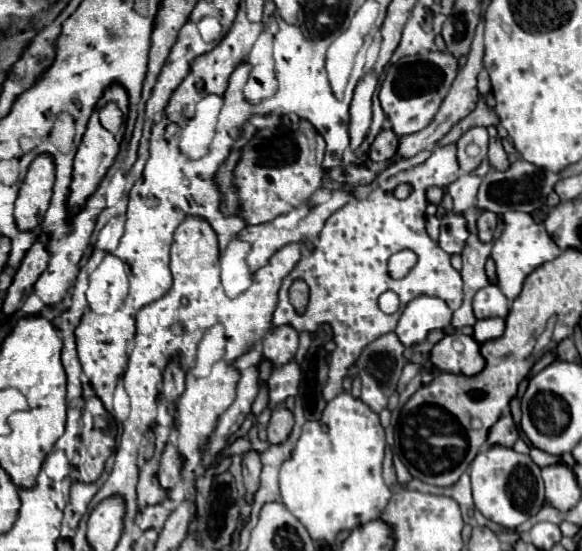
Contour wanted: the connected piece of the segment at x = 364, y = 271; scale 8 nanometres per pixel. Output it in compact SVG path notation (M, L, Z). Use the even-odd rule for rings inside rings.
M445 145L435 147L433 155L409 171L399 171L397 175L389 177L387 181L381 181L365 199L351 199L345 207L335 211L325 227L321 229L319 241L315 245L315 251L309 257L303 257L297 267L283 279L281 291L279 291L279 305L273 313L273 325L293 325L303 327L311 325L317 327L319 323L329 323L335 333L335 351L331 353L331 367L329 367L329 379L323 389L323 399L331 401L335 395L341 393L343 377L347 375L347 369L355 363L361 349L381 337L383 333L389 333L395 329L405 305L419 297L419 295L431 295L443 299L449 309L461 307L463 299L463 281L461 273L451 267L449 255L435 243L425 231L425 191L427 187L447 187L453 183L453 179L459 177L459 163L457 163L457 145ZM399 183L411 183L413 193L399 201L393 195L393 189ZM401 249L413 249L419 257L417 265L403 277L393 279L387 271L387 259L401 251ZM295 279L303 279L309 285L309 305L303 315L299 315L295 309L291 309L289 303L289 287ZM385 291L395 291L401 299L401 307L393 315L383 315L379 311L377 299Z

